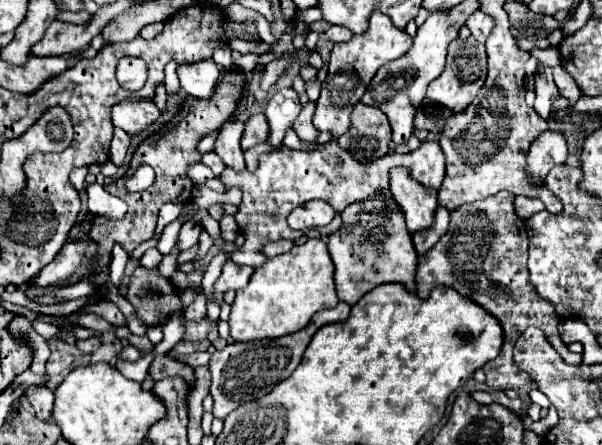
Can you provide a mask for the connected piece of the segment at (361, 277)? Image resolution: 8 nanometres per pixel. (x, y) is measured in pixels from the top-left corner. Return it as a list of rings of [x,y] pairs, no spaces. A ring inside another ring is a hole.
[[[378,192],[378,196],[372,196],[372,200],[368,200],[366,204],[348,206],[340,216],[344,220],[344,226],[338,232],[328,236],[328,250],[336,264],[334,280],[336,280],[338,298],[354,306],[366,292],[370,292],[380,284],[390,284],[390,282],[402,284],[404,288],[414,292],[418,254],[414,252],[412,236],[406,230],[404,214],[400,212],[400,208],[394,206],[392,210],[386,210],[386,196]],[[356,220],[361,220],[365,230],[356,224]]]

